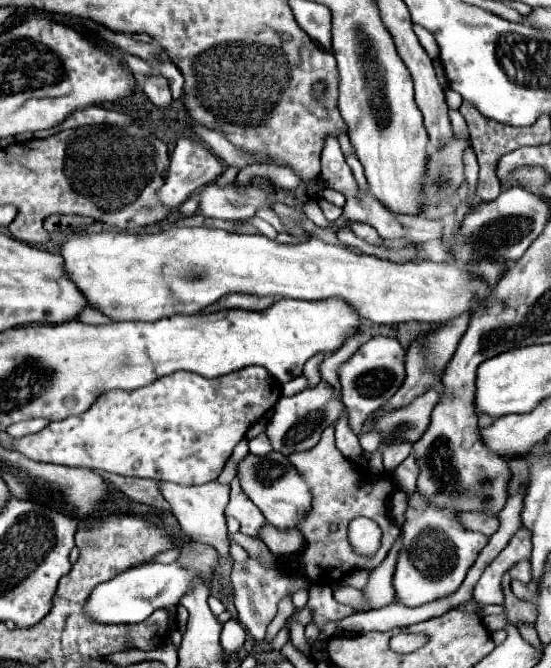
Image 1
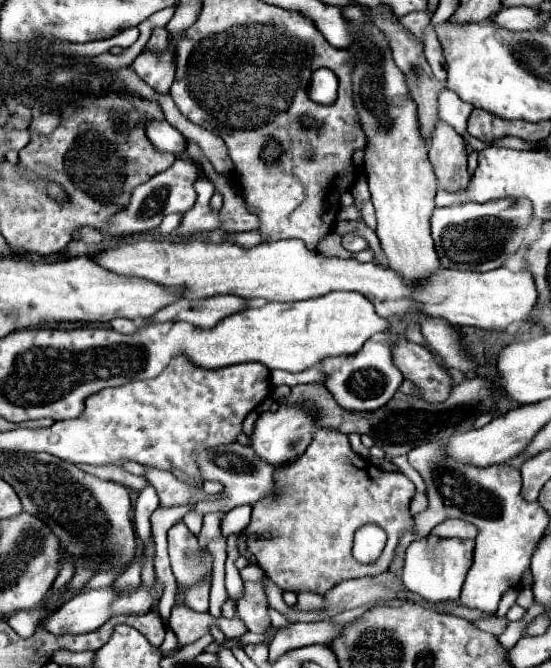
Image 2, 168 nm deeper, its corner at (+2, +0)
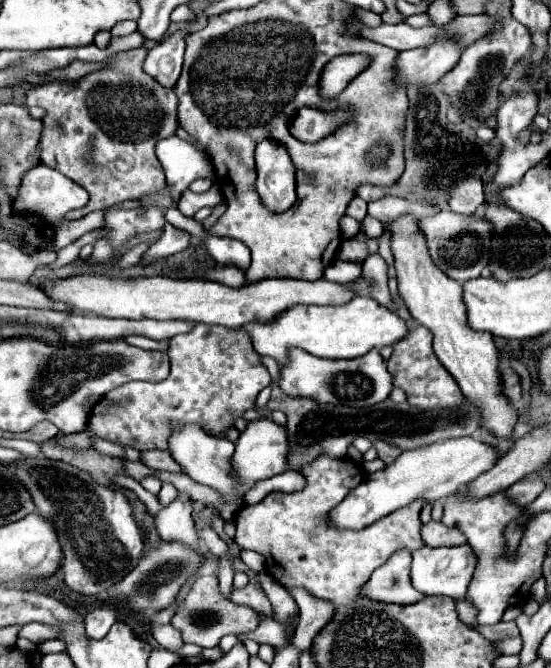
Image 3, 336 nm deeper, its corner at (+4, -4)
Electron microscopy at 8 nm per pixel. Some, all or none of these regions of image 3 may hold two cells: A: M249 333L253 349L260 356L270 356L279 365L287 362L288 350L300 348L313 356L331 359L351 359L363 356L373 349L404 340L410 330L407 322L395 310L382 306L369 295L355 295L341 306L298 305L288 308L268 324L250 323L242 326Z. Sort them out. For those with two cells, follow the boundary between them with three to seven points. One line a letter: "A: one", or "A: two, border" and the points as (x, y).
A: one

